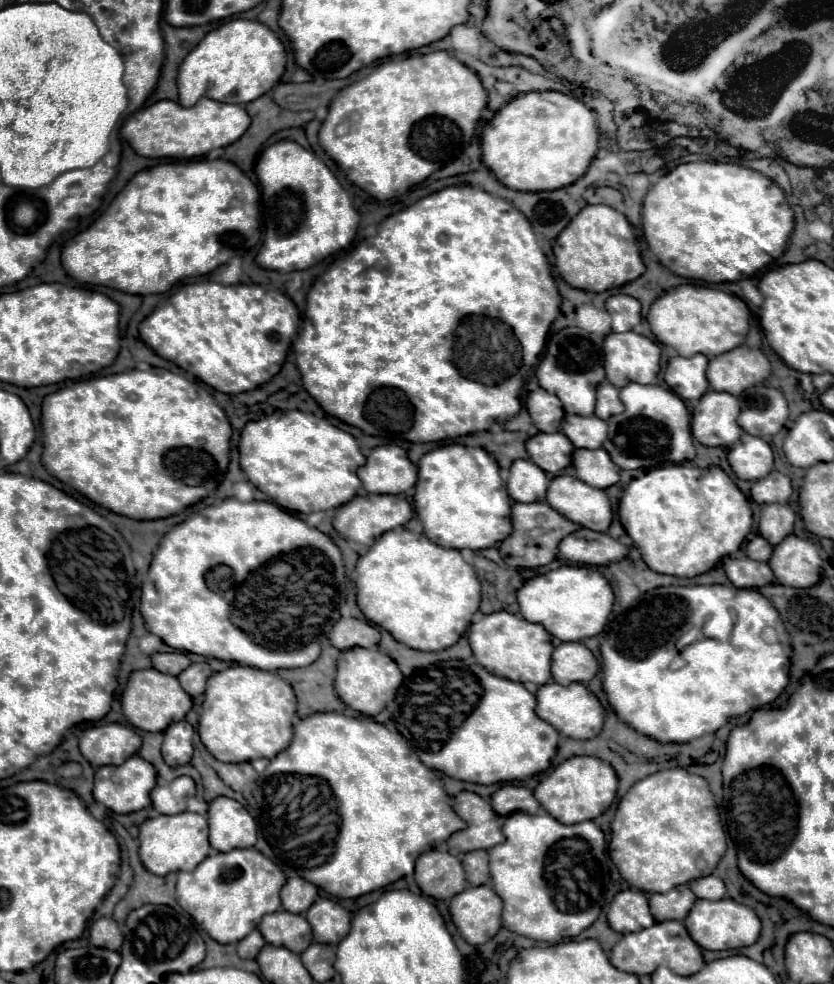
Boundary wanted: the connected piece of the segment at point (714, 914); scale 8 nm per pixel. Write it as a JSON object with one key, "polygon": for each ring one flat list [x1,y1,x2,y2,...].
{"polygon":[[722,898,716,902,696,900,690,914,684,918,684,926,688,928,692,940,706,950,734,950,752,946,760,936,760,918,756,912,732,898]]}

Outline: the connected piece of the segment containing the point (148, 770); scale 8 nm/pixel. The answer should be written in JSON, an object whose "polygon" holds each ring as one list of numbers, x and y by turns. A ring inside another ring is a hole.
{"polygon":[[134,754,122,766,102,766,94,778,94,800,116,814,130,814,150,806,150,790,156,786,156,770,150,762]]}

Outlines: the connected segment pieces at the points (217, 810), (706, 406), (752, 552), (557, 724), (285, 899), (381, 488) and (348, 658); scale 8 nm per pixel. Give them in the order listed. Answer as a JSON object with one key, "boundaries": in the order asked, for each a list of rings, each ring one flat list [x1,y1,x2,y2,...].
{"boundaries":[[[218,796,208,806,210,846,218,852,250,848,256,844,256,822,248,810,226,796]],[[708,390,698,400,698,404,692,412,692,434,704,446,732,446,734,442,738,442,738,438,742,434,742,428,736,422,738,414,740,414,740,404,738,404,736,396,726,394,726,392]],[[752,536,750,542,746,544,746,556,752,558,752,560,762,560,766,562,772,554,772,546,762,538,762,536]],[[550,681,548,684,542,684,538,688,536,700,538,700,536,714,542,720,546,720,548,724,552,724,558,732,562,732,562,734,566,734,570,738,586,740,586,738,598,736,600,730,602,730,602,724,604,724,604,708,600,706,598,698,584,684,572,682,570,686,562,686,562,684,556,684,556,682]],[[298,876,288,878,280,890,282,906,294,914,304,914,316,900,316,894,318,894,318,888]],[[384,444,372,448,366,458,366,464,358,468,358,478,362,480,364,490,370,494,404,494,416,484,416,466,408,460,404,448]],[[350,648,342,652,338,660,338,674,336,674,334,686,340,700,346,706,354,708,360,714,376,716,386,708,386,702,390,702,396,696,396,690,402,684,402,678,404,676,400,668,388,654,382,654,378,650,366,650,366,648]]]}

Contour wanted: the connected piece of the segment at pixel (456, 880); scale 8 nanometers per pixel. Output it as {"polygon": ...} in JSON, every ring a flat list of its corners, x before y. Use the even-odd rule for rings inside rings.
{"polygon":[[430,850,416,860,416,884,436,900,452,898,466,888,466,876,460,860,448,852]]}

